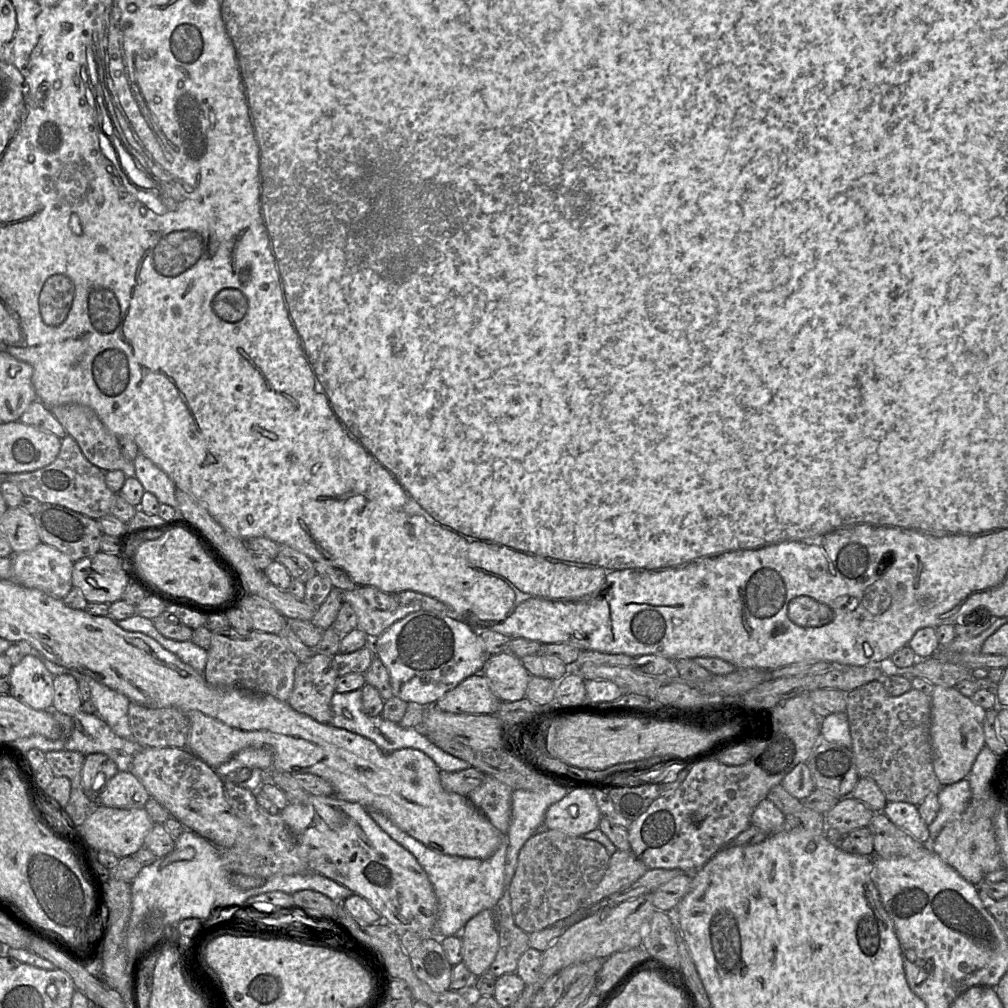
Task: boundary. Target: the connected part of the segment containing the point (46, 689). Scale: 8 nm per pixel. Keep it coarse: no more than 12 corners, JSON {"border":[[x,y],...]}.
{"border":[[37,656],[12,667],[10,695],[51,710],[54,677]]}

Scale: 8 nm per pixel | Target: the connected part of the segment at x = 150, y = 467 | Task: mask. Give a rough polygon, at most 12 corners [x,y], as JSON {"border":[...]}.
{"border":[[138,450],[135,477],[160,504],[178,509],[172,479]]}

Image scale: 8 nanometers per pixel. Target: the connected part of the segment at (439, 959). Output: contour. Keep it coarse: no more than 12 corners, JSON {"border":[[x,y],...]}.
{"border":[[424,937],[409,955],[433,991],[450,989],[452,965],[441,943]]}

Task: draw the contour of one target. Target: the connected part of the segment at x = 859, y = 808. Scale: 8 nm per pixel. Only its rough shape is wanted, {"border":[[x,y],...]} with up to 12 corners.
{"border":[[851,796],[825,814],[826,826],[842,833],[867,827],[874,812]]}

